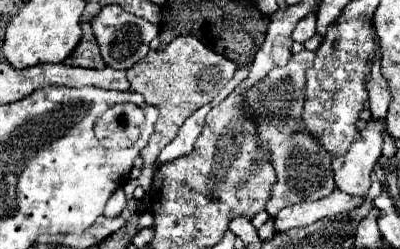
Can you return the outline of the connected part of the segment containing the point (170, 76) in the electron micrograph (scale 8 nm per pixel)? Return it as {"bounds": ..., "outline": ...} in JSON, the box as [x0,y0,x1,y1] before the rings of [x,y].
{"bounds":[123,36,237,199],"outline":[[[177,36],[167,44],[165,50],[149,50],[149,54],[133,64],[127,70],[127,78],[133,86],[133,92],[143,94],[143,98],[149,104],[155,104],[161,112],[157,120],[157,128],[153,136],[149,138],[149,144],[141,150],[141,156],[145,160],[143,172],[137,179],[127,180],[123,190],[128,199],[133,198],[136,186],[141,186],[145,192],[151,190],[151,180],[153,180],[153,162],[161,154],[161,150],[177,136],[181,124],[203,104],[213,102],[213,98],[219,94],[219,90],[233,78],[237,70],[237,64],[215,54],[207,46],[203,46],[195,36]]]}

